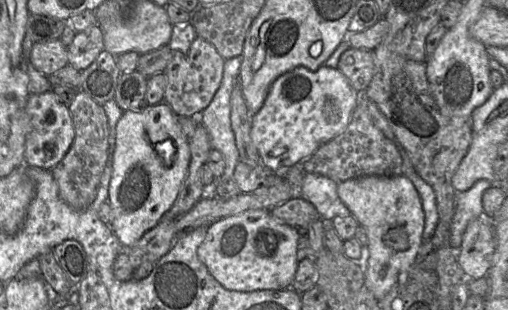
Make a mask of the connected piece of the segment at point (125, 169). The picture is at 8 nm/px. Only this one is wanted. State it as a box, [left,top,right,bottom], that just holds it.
[108,101,190,249]

